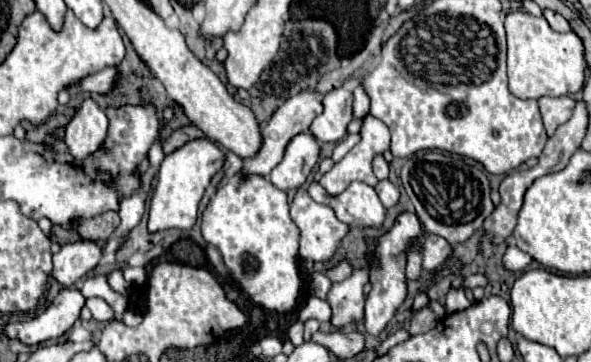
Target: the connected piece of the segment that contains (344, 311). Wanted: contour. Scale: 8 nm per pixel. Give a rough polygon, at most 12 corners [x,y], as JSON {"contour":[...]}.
{"contour":[[368,270],[334,282],[326,302],[332,326],[364,320]]}

